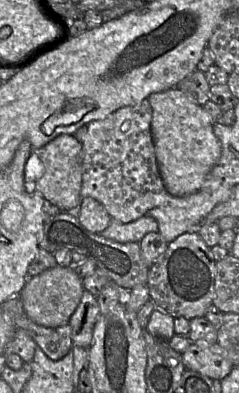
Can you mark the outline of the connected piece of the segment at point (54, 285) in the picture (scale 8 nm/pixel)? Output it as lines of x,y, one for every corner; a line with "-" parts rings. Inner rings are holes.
56,266
40,275
28,277
20,292
20,299
27,316
36,324
56,328
69,325
70,318
76,310
84,292
82,278
72,266

